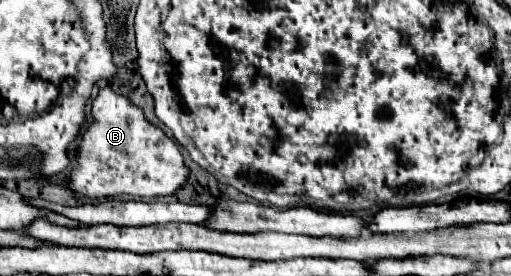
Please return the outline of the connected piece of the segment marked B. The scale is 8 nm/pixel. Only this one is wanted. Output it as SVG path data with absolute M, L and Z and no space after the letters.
M110 86L100 88L92 100L94 122L82 134L82 142L74 154L74 168L68 174L68 190L82 198L108 196L170 196L186 186L190 168L186 166L178 146L150 124L144 112L130 102L128 96L116 94Z

